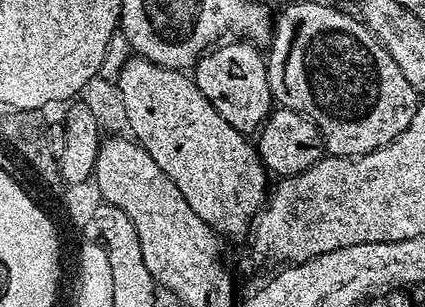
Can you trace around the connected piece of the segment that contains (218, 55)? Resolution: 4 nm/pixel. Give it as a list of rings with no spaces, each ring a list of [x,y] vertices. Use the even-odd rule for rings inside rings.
[[[226,41],[217,49],[207,51],[192,68],[193,81],[200,93],[212,101],[212,109],[216,109],[232,129],[243,133],[257,132],[272,110],[266,60],[263,52],[258,51],[261,50],[249,41]]]

